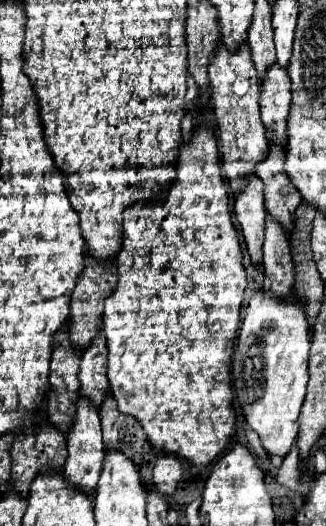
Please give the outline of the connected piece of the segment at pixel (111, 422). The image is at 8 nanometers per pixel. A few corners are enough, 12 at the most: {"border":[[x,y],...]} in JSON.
{"border":[[108,393],[100,405],[106,449],[120,449],[136,465],[146,433],[122,415]]}

